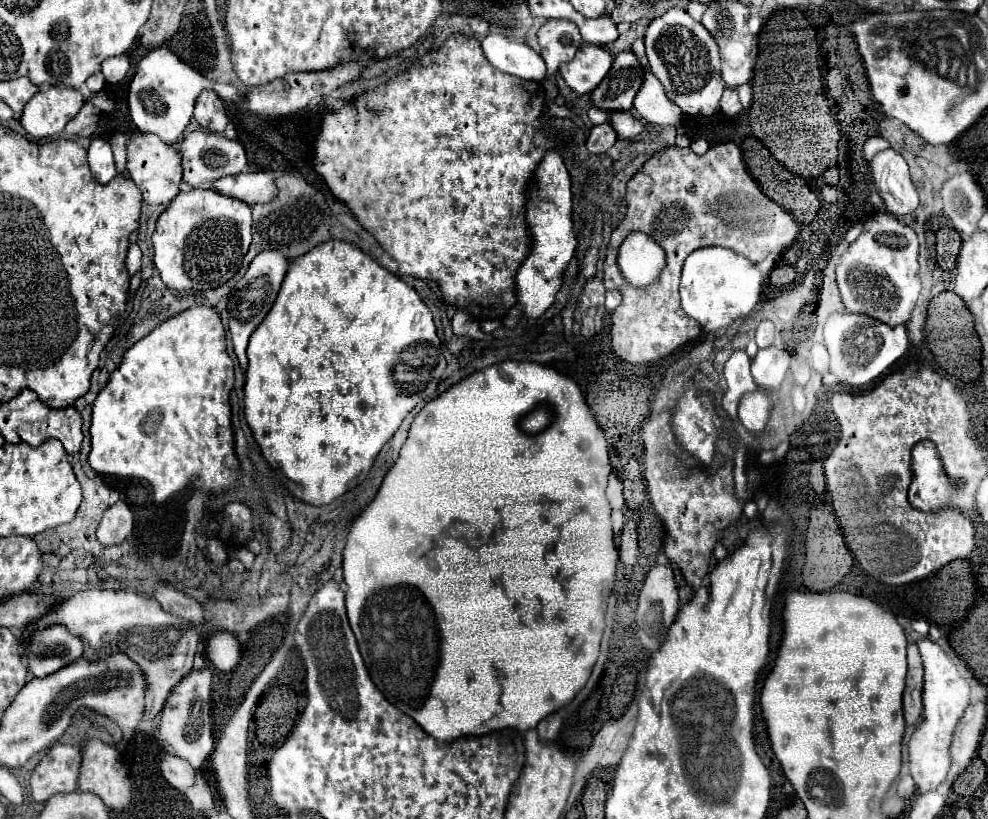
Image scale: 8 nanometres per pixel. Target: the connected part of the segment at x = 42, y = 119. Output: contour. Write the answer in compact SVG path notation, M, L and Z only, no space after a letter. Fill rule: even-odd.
M46 87L26 103L20 123L34 139L52 137L64 131L82 105L84 97L78 89Z

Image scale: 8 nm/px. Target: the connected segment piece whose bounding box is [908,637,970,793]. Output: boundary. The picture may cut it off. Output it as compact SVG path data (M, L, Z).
M924 637L918 641L918 649L924 663L924 689L922 689L924 711L922 711L922 723L916 727L916 731L910 737L908 753L910 753L910 773L920 793L928 793L932 791L932 787L942 785L950 771L952 765L950 745L952 745L954 729L962 719L966 705L970 701L970 683L962 673L958 673L958 665L946 655L946 651L938 643Z

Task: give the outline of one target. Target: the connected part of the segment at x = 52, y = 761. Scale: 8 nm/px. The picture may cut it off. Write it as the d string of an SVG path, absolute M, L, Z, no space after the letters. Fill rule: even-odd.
M56 743L36 765L30 787L38 803L46 803L56 793L78 791L78 769L82 763L82 747Z

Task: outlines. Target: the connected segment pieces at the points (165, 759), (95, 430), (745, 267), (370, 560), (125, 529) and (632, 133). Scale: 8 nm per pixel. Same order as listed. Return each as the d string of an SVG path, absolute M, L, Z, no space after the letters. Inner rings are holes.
M166 751L160 753L160 773L168 783L172 783L172 787L180 791L188 789L196 779L196 771L186 765L186 761L180 761L180 757L170 755Z
M194 305L174 315L122 357L106 387L98 393L92 407L92 451L90 467L100 475L136 477L150 481L156 505L192 485L206 493L224 493L238 487L240 463L234 455L234 435L230 425L230 391L234 387L234 365L226 353L226 329L214 307Z
M706 247L686 257L680 281L682 309L686 315L702 325L702 331L712 333L728 327L740 317L750 315L754 305L760 301L762 273L744 255L734 253L726 247Z
M503 361L472 373L444 391L440 397L428 401L412 421L398 461L384 477L374 501L350 527L344 549L344 583L348 587L346 609L350 627L358 639L360 653L374 685L394 707L412 717L436 741L450 743L458 737L480 737L500 729L534 729L546 715L566 707L586 685L598 659L604 633L606 599L614 589L614 573L618 563L618 549L612 543L614 533L610 505L604 495L608 473L608 443L578 385L570 377L540 363ZM538 405L550 405L554 409L554 419L544 431L530 435L522 429L520 421Z
M118 501L104 513L96 535L102 545L116 545L122 543L132 533L132 527L134 527L134 517L130 507L124 501Z
M612 115L612 121L620 139L632 139L642 133L642 121L632 115Z

